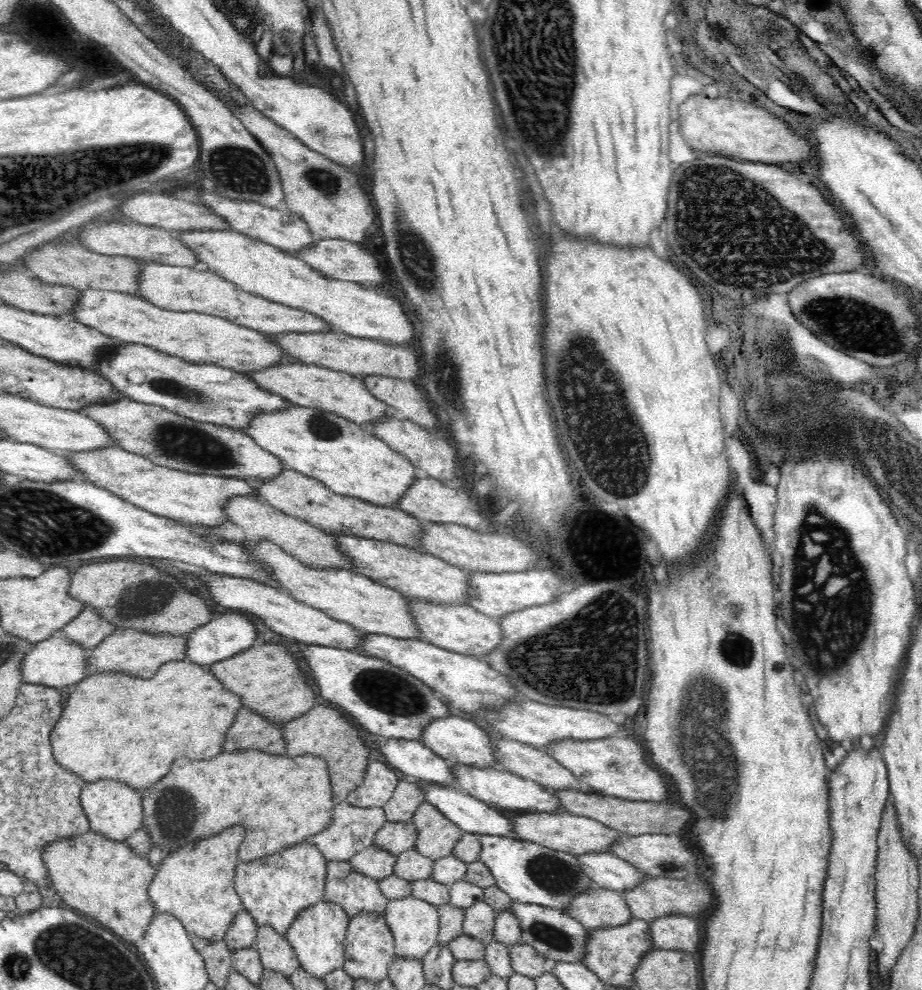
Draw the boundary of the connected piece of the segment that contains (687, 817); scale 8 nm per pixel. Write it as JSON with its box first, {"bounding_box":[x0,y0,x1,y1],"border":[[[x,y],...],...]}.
{"bounding_box":[548,789,694,836],"border":[[[548,789],[548,791],[554,793],[560,799],[562,812],[592,818],[607,827],[630,836],[640,836],[640,834],[678,835],[681,830],[688,828],[690,822],[694,821],[689,810],[676,808],[669,803],[626,800],[625,798],[616,798],[589,789],[586,791]]]}

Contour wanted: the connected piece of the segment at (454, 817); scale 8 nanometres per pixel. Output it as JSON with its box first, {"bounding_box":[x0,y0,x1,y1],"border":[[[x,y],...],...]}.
{"bounding_box":[415,779,514,837],"border":[[[423,779],[415,780],[416,785],[424,791],[424,801],[434,805],[444,816],[458,825],[466,833],[491,834],[492,836],[513,837],[514,822],[499,812],[498,808],[488,806],[485,802],[460,791],[456,786],[440,786]]]}

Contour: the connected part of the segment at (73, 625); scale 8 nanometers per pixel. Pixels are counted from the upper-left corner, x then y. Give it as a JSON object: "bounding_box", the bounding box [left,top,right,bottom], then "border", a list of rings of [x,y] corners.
{"bounding_box":[58,606,115,650],"border":[[[85,606],[76,618],[72,618],[71,622],[58,632],[58,635],[66,636],[71,641],[80,643],[91,650],[110,637],[115,630],[108,619],[102,619],[92,607]]]}

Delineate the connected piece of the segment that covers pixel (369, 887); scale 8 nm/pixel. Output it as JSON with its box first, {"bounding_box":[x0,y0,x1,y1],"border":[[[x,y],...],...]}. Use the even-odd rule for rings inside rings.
{"bounding_box":[323,861,389,918],"border":[[[328,861],[323,900],[340,905],[350,918],[361,912],[374,912],[382,915],[389,898],[382,894],[378,882],[378,879],[354,871],[350,861]]]}

